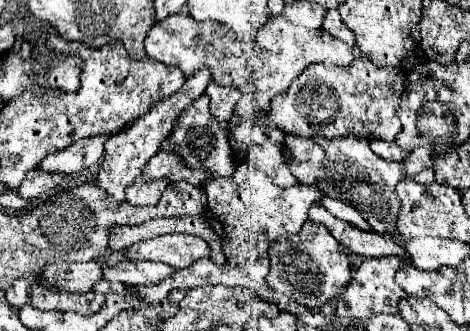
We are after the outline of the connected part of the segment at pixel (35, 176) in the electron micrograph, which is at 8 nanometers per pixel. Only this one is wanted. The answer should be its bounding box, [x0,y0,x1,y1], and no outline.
[16,170,64,198]

